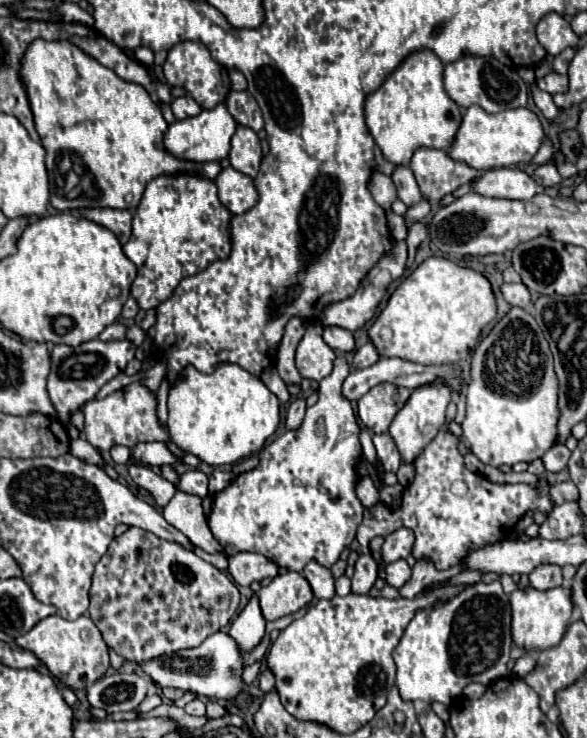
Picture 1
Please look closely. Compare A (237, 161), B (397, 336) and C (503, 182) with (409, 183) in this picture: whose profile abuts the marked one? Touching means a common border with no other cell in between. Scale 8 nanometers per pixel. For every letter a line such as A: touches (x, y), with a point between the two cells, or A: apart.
A: apart
B: apart
C: apart

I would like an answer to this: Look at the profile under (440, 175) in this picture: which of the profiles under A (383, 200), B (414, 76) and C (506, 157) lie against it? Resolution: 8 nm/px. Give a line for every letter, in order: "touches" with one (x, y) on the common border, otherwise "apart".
A: apart
B: touches (425, 147)
C: touches (462, 161)

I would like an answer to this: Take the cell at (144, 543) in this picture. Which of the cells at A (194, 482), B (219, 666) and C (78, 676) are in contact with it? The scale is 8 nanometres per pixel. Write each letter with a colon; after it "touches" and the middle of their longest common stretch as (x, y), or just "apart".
A: apart
B: touches (181, 649)
C: touches (98, 630)

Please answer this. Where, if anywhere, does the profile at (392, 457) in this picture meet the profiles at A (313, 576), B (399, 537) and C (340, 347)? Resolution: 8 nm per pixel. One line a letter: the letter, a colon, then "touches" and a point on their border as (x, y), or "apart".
A: apart
B: apart
C: apart

